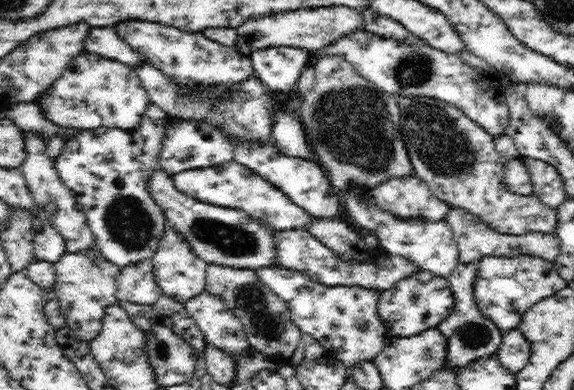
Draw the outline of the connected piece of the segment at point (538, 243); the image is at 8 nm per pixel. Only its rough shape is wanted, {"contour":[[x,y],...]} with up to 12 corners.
{"contour":[[461,207],[445,221],[459,263],[529,255],[553,261],[554,234],[498,233]]}

